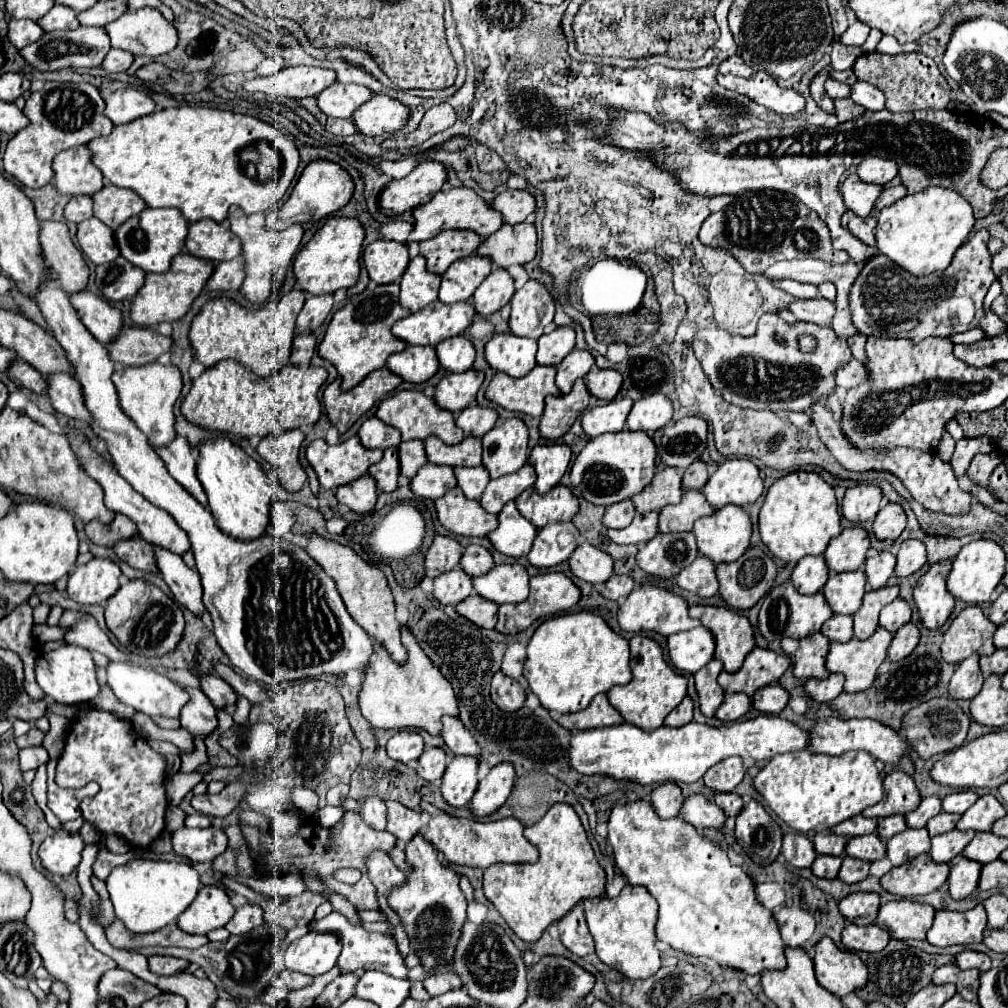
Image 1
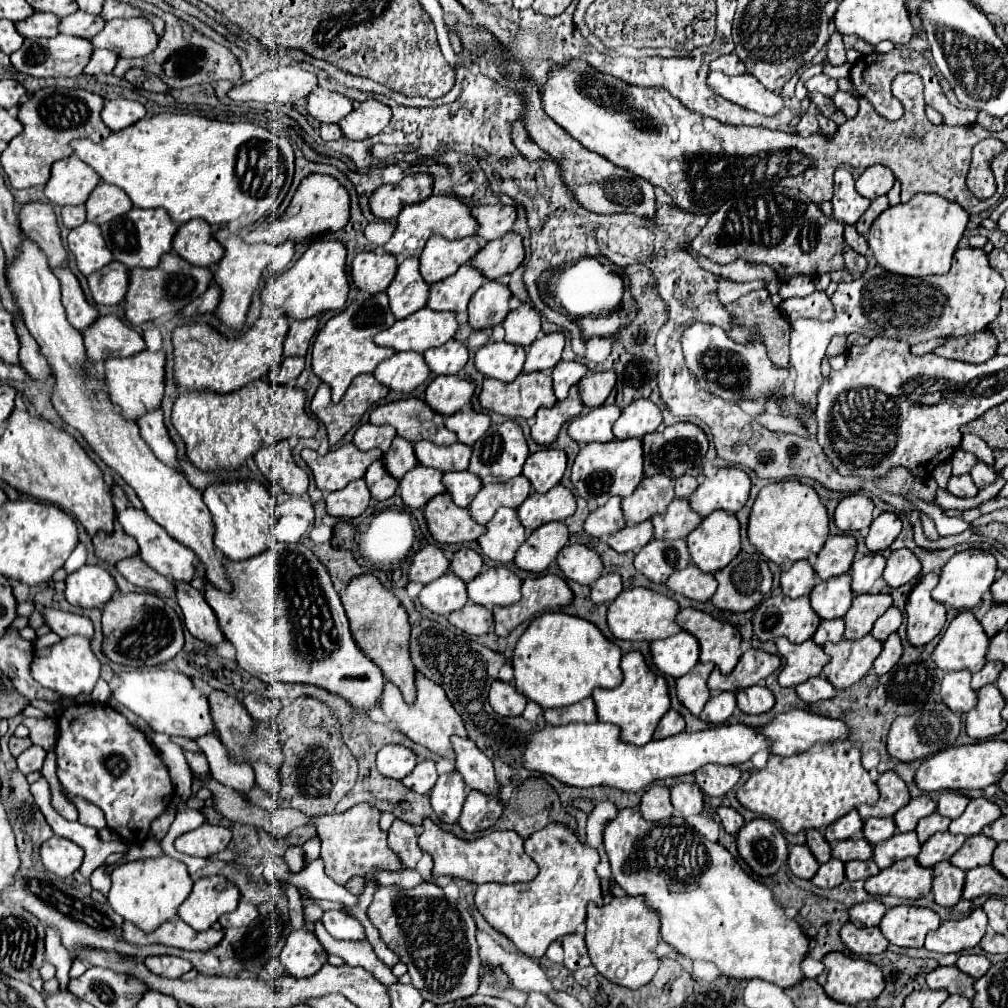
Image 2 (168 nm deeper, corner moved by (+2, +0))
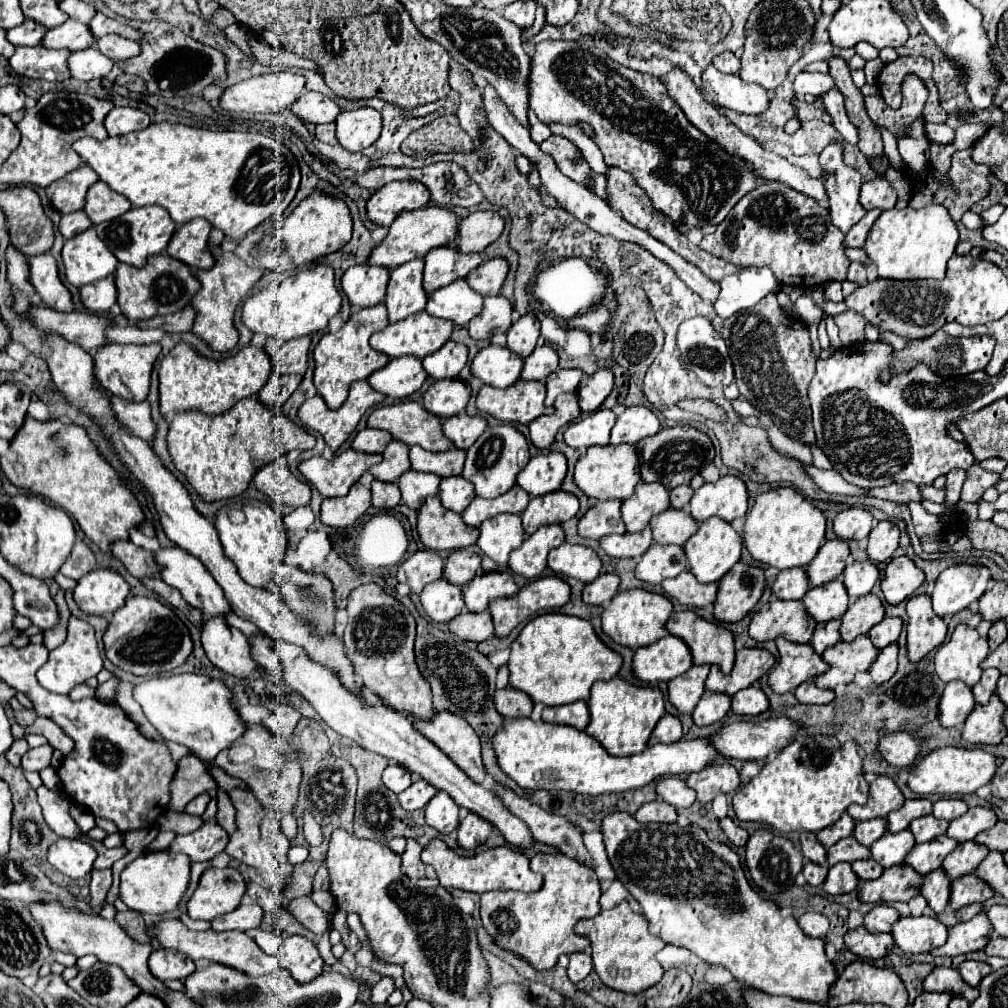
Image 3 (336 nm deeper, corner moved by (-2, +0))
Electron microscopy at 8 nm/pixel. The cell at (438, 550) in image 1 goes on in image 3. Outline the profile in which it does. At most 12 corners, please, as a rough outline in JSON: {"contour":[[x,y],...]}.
{"contour":[[417,550],[397,580],[421,590],[443,576],[443,560],[433,550]]}

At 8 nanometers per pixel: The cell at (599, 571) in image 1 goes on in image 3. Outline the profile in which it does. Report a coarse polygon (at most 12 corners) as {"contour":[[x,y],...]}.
{"contour":[[563,544],[549,568],[587,584],[601,574],[589,546]]}

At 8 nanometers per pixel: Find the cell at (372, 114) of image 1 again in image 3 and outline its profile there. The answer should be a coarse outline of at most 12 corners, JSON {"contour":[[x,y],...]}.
{"contour":[[375,108],[341,112],[339,144],[359,152],[379,138],[383,118]]}

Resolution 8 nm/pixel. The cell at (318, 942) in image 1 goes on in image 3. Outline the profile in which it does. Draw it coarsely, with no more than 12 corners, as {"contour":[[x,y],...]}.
{"contour":[[305,936],[283,942],[279,966],[299,984],[323,972],[317,946]]}

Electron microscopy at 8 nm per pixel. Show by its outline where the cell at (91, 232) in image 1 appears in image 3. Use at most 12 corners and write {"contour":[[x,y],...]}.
{"contour":[[95,228],[63,246],[65,278],[97,282],[117,268]]}

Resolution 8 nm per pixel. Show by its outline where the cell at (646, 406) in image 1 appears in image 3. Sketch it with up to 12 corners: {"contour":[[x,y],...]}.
{"contour":[[645,406],[625,408],[611,444],[637,444],[659,430]]}

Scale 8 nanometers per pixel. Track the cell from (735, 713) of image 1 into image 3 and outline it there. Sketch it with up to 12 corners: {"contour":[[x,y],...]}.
{"contour":[[707,690],[691,716],[697,726],[721,722],[731,696]]}

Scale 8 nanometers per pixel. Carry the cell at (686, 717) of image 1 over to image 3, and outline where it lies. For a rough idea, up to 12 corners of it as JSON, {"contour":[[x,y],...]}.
{"contour":[[665,714],[657,722],[649,746],[681,740],[677,716]]}

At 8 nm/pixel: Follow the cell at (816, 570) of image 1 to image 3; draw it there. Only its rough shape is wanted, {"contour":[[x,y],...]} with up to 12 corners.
{"contour":[[805,568],[779,572],[771,588],[781,600],[801,600],[809,590]]}

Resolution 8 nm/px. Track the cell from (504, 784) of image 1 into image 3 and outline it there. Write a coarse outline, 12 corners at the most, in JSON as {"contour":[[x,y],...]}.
{"contour":[[467,812],[457,842],[463,848],[483,844],[493,826]]}

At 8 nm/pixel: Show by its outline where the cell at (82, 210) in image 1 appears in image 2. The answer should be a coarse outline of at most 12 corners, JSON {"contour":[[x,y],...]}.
{"contour":[[65,206],[63,224],[71,230],[85,222],[85,206]]}

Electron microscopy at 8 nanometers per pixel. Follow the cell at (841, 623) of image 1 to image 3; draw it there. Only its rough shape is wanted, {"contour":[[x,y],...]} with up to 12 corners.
{"contour":[[839,620],[817,624],[811,644],[817,654],[841,640]]}

